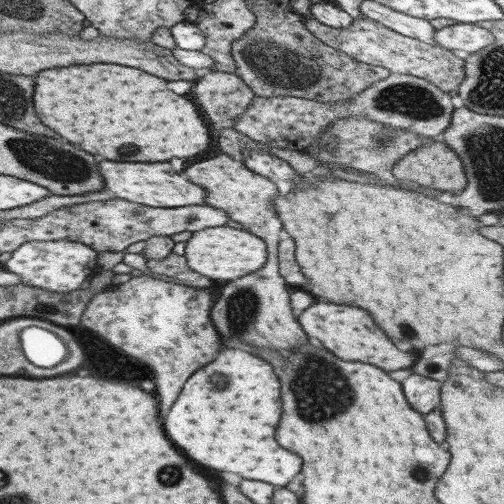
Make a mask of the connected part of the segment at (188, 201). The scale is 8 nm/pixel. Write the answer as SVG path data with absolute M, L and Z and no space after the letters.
M102 160L98 164L100 174L104 176L106 190L114 192L115 198L123 199L132 203L142 204L152 208L178 208L190 205L203 205L203 188L184 180L180 174L172 172L172 166L168 162L152 162L152 164L118 164L112 160Z

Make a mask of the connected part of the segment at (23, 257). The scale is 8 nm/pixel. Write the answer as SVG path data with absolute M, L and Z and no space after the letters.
M70 240L24 242L1 266L8 272L18 274L22 278L21 283L36 288L48 288L54 292L72 292L80 288L84 280L99 274L97 252L84 244L70 242Z

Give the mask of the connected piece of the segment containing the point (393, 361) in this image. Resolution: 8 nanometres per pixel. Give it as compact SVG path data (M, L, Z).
M312 304L298 316L298 322L308 336L318 338L334 356L338 356L342 360L368 362L386 372L410 368L415 363L414 354L400 352L390 342L390 338L386 338L386 334L374 324L374 320L368 316L368 312L362 308L342 306L342 304Z

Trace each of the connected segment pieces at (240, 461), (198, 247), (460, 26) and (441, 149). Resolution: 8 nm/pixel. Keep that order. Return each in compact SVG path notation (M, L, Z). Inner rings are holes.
M224 350L214 362L186 380L164 420L164 430L178 448L208 468L286 486L300 472L302 458L276 444L274 432L280 414L280 380L272 366L248 352Z
M226 226L205 228L194 232L186 241L185 257L188 266L198 274L212 280L234 280L240 277L252 276L260 270L267 261L267 244L258 236L247 230Z
M457 23L443 27L434 33L439 46L452 50L465 50L468 53L481 51L494 42L494 35L476 24Z
M441 139L423 144L416 150L411 150L406 156L402 157L400 162L394 165L392 171L392 179L401 181L410 181L418 183L420 186L430 186L436 190L444 190L448 192L456 192L462 190L468 180L464 173L464 165L458 158L458 155Z

